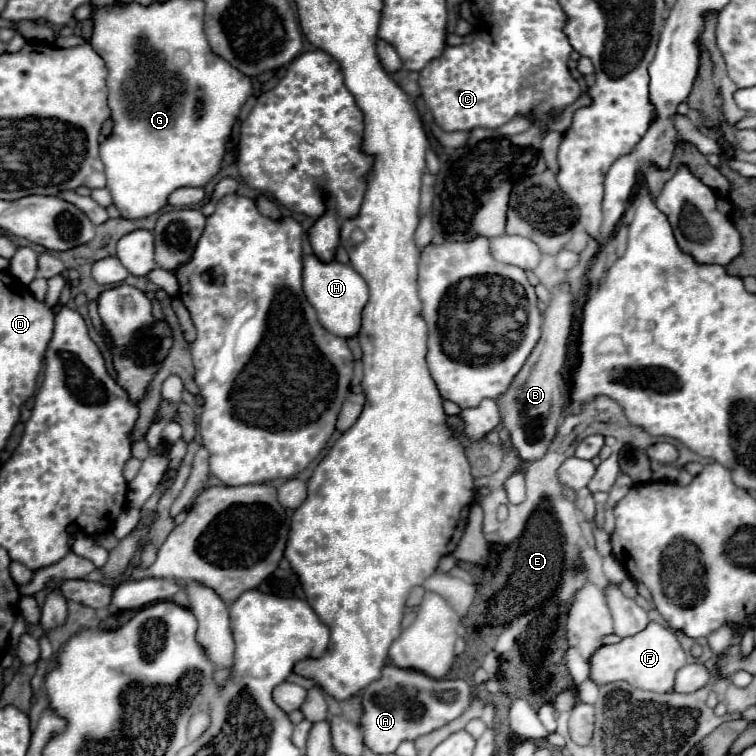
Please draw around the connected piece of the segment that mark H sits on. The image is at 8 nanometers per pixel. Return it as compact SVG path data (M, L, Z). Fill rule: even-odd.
M315 255L303 257L303 291L307 301L315 307L319 323L333 335L353 339L361 331L361 311L367 305L369 289L363 277L343 263L319 263Z

